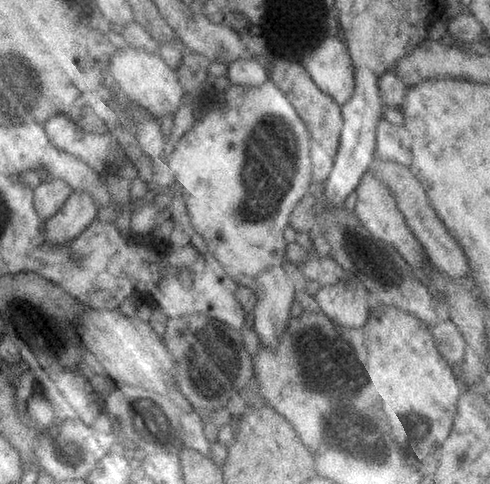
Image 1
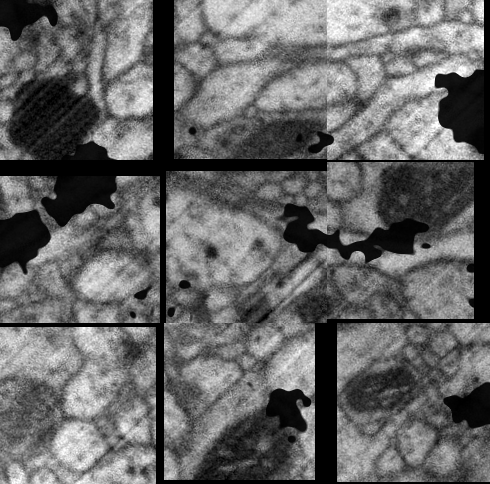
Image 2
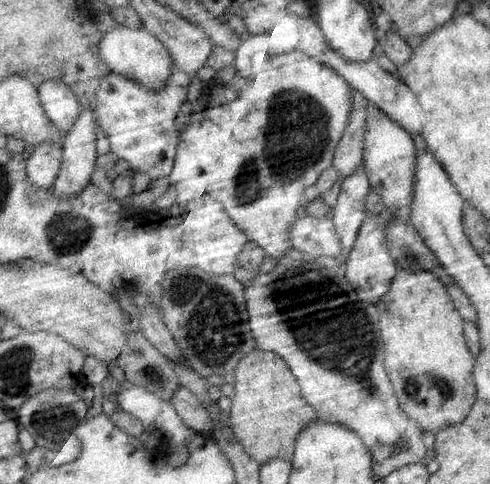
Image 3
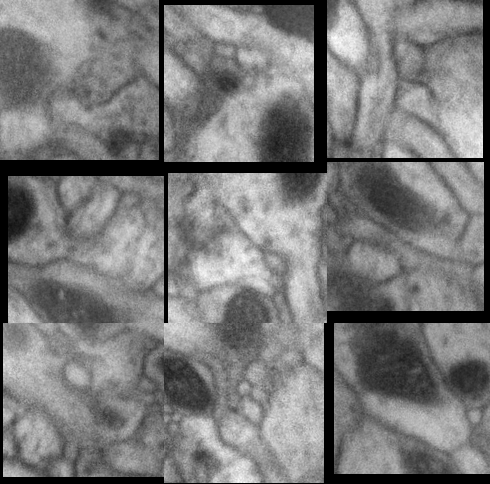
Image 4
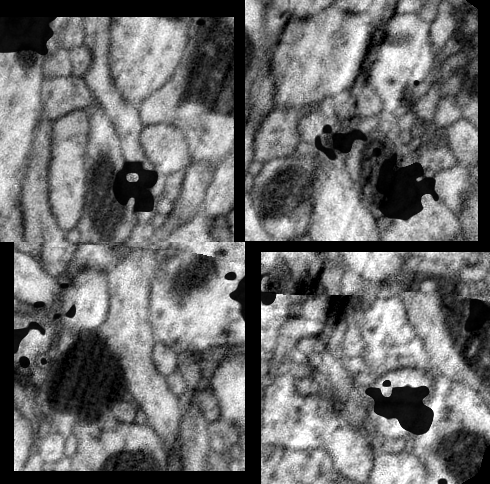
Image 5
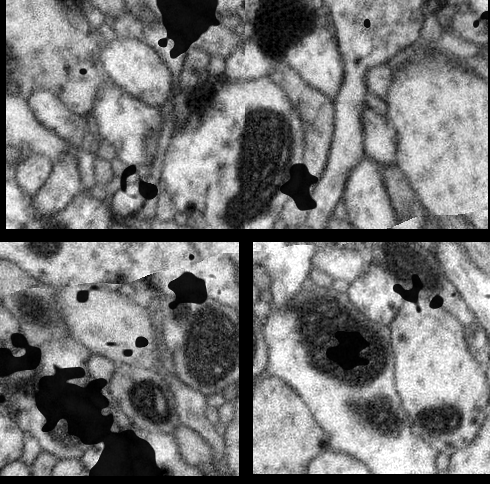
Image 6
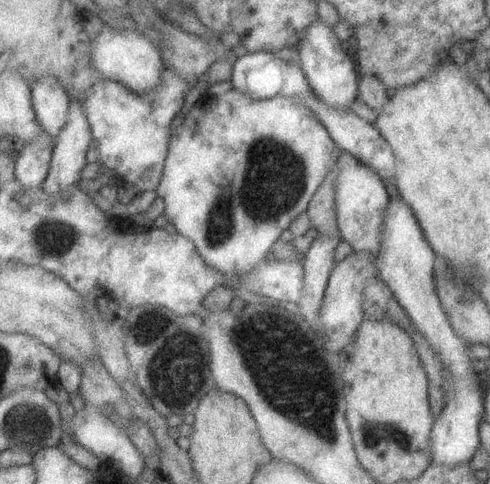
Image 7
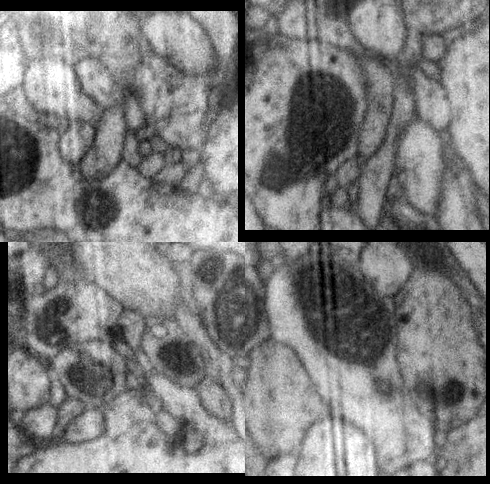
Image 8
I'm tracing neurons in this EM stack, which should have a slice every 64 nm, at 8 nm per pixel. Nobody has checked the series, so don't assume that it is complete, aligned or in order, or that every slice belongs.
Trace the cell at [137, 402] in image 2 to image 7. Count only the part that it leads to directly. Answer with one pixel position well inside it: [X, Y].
[32, 166]

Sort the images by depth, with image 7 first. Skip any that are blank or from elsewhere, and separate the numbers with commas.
7, 3, 8, 6, 1, 4, 5, 2

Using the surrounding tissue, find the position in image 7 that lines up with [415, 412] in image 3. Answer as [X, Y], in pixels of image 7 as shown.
[372, 465]

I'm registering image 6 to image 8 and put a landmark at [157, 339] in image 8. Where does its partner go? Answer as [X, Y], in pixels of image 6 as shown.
[128, 385]

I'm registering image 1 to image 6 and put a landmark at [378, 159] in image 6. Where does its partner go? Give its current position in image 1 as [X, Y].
[387, 162]

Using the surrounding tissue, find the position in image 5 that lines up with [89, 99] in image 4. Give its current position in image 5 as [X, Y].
[323, 461]

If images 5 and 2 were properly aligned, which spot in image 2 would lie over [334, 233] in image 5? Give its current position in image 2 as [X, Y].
[290, 366]

